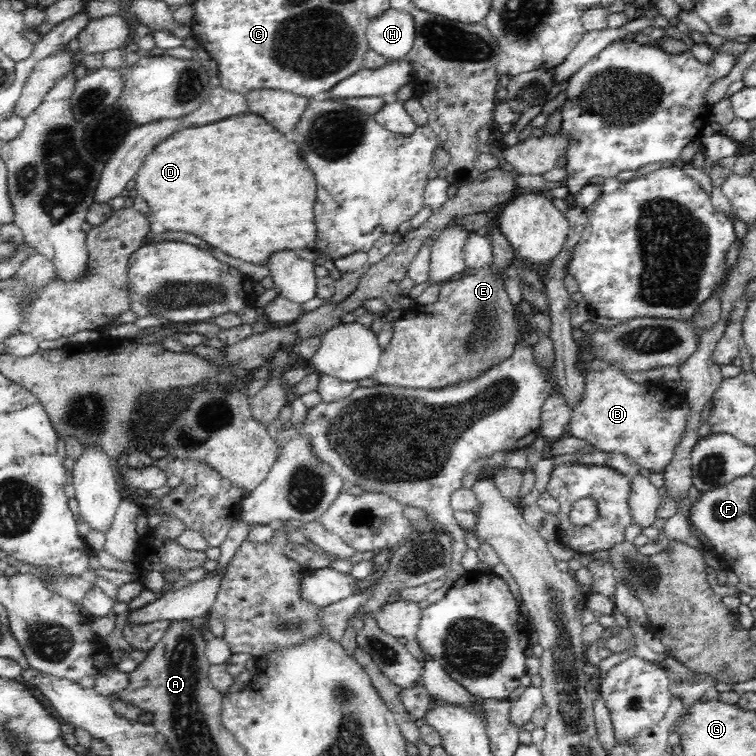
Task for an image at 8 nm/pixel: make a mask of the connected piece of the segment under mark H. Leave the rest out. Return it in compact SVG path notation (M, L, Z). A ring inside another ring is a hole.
M386 10L369 22L366 38L368 48L386 57L386 62L403 59L416 38L414 18L410 11Z

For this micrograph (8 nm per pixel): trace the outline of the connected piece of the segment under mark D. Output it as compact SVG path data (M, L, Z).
M254 112L174 132L146 156L135 180L133 194L146 200L151 217L154 216L152 221L160 222L164 230L190 232L227 255L242 258L244 262L264 265L277 253L301 252L311 249L316 243L314 174L310 172L300 148Z

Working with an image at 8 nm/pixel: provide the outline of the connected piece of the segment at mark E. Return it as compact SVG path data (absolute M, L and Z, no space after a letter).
M496 222L486 228L486 239L493 251L488 266L478 270L465 268L462 278L458 276L458 280L446 282L440 288L436 302L416 303L395 321L392 341L372 376L376 384L442 390L458 382L472 381L515 354L523 335L516 318L516 306L504 288L504 280L508 278L504 268L512 264L516 250Z

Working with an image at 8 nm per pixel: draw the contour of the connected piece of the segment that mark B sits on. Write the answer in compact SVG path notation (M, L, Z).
M603 360L589 361L584 375L584 390L580 400L569 414L568 434L588 441L596 450L619 452L632 458L643 472L663 473L671 461L674 449L684 434L689 404L685 393L680 393L672 384L658 381L633 382L626 374L619 372L617 366L610 366Z

